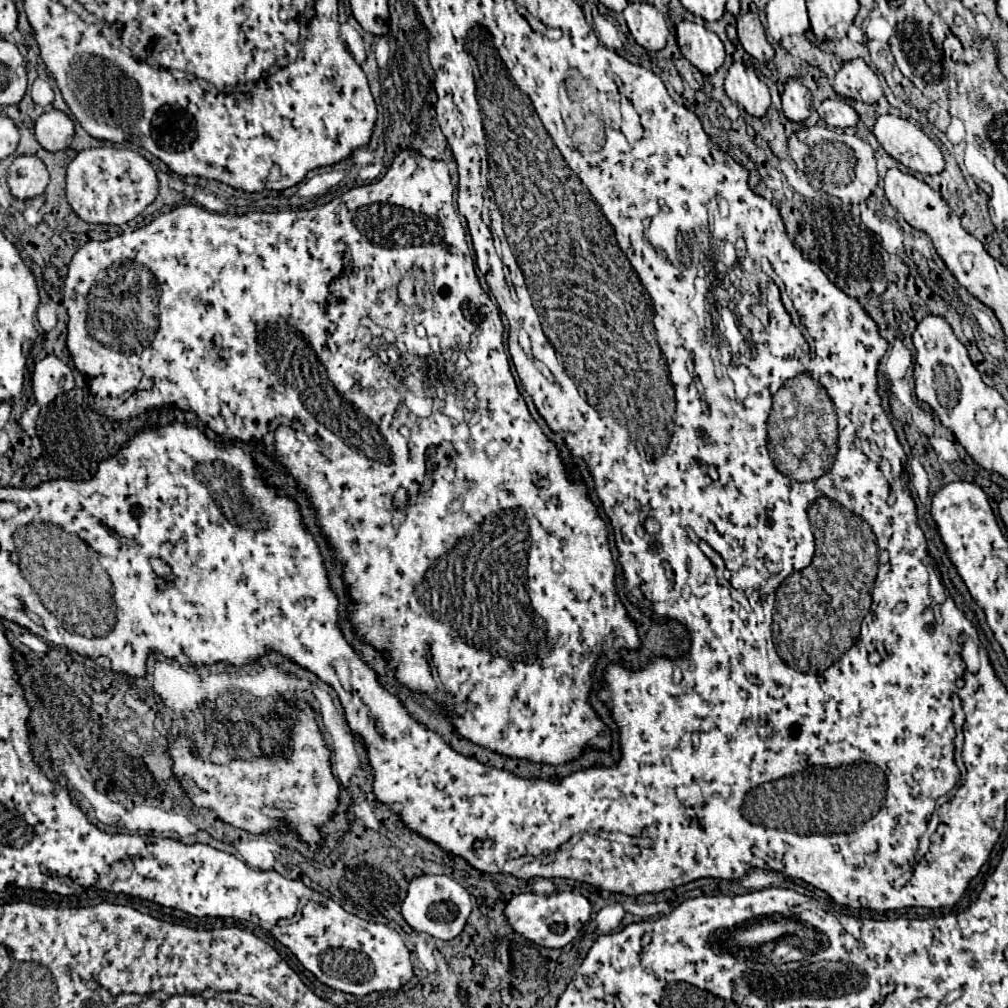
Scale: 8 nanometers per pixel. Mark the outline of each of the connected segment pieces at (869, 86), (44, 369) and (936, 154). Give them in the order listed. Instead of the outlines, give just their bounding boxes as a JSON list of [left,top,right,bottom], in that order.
[[833,57,883,103],[33,355,73,405],[873,115,945,175]]

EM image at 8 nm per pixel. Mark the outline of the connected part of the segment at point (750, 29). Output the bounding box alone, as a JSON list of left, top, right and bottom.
[737,11,775,61]

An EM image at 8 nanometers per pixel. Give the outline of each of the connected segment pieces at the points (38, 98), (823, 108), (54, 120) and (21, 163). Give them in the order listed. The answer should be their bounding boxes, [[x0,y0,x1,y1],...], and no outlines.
[[31,77,55,109],[817,99,859,127],[35,109,75,151],[9,155,49,199]]

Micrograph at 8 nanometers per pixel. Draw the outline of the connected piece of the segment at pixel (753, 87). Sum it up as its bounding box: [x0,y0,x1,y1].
[725,61,771,117]

